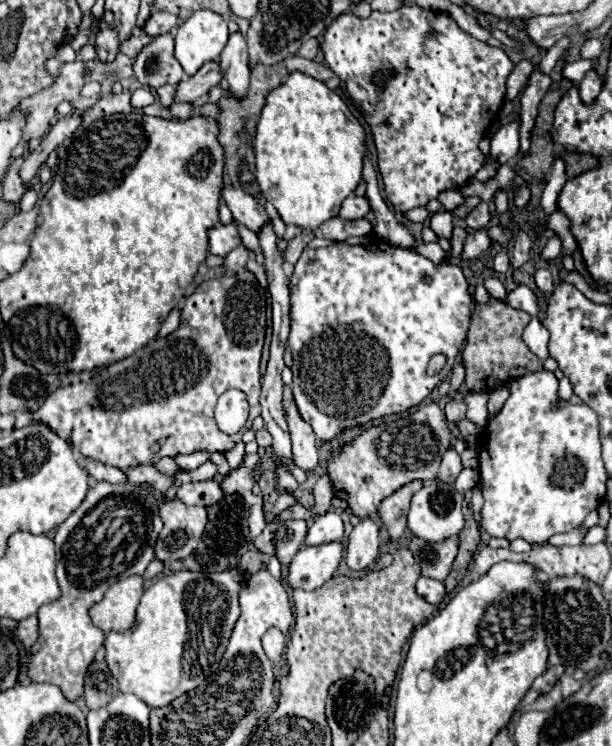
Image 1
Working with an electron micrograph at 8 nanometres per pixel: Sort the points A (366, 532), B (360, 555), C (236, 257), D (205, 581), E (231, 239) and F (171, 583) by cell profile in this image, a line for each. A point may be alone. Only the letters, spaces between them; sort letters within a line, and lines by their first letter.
A B
C
D F
E

